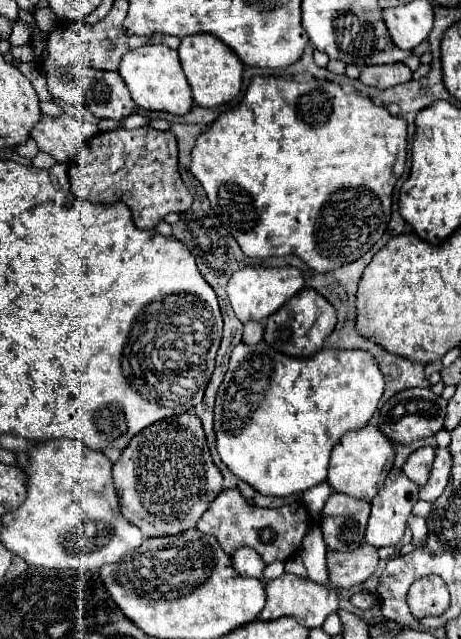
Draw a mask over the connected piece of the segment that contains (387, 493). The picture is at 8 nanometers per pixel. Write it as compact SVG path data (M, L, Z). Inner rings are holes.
M392 469L388 473L388 479L384 483L384 489L380 489L380 493L372 499L372 513L370 513L370 521L368 521L368 529L366 529L366 543L372 547L384 547L384 545L396 545L404 531L406 531L406 521L412 515L412 507L418 501L418 487L416 483L412 483L402 471Z

